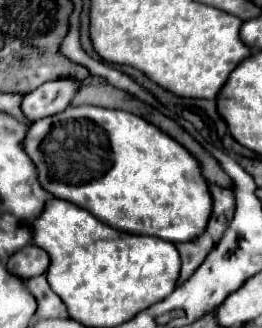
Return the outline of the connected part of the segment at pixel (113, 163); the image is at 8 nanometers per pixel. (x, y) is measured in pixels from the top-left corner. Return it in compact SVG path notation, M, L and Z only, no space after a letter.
M68 106L60 114L32 122L22 146L34 162L44 190L48 190L54 198L68 200L88 210L92 216L116 230L156 236L172 244L194 240L200 232L204 232L212 196L200 172L200 164L196 164L196 158L186 148L180 148L176 140L164 136L160 128L140 120L138 116L96 106Z

